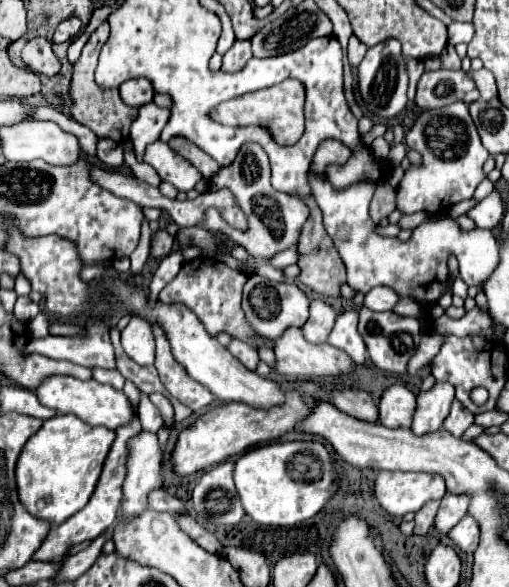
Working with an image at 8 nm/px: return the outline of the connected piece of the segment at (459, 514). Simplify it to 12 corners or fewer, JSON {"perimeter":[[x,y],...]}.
{"perimeter":[[446,495],[434,529],[446,535],[468,509],[466,495]]}

